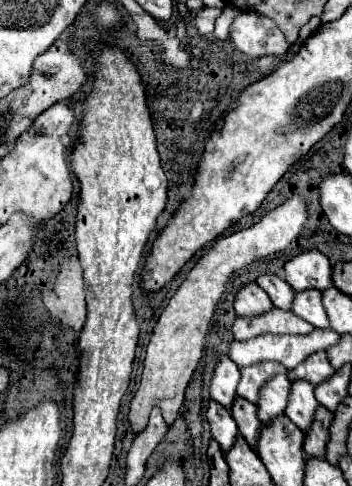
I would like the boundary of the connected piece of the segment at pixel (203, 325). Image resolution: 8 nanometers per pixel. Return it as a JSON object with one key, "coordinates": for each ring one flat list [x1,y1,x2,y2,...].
{"coordinates":[[293,196,285,204,277,206,273,212,265,214,257,224,253,224,249,230,239,230,227,238,219,238,211,250,207,250,193,270,187,274,185,282,177,288,175,296,169,300,167,308,157,320,157,326,153,328,151,342,147,344,147,356,143,362,143,374,139,390,135,392,131,400,129,410,129,424,135,434,143,432,151,410,157,406,163,412,163,420,167,426,171,426,183,406,183,394,187,388,189,378,193,376,193,370,197,368,201,356,203,356,203,344,205,336,211,324,211,316,215,312,217,302,223,294,225,280,239,268,245,268,255,258,275,254,277,250,285,250,293,240,297,240,303,224,307,222,307,204,303,198]]}

